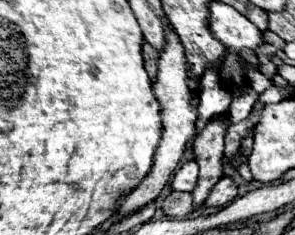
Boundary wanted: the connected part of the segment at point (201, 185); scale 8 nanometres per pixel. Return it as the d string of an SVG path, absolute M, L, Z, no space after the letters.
M217 114L195 134L193 154L199 164L199 178L191 192L195 208L205 202L213 184L223 176L223 138L227 134L227 126L227 114Z

